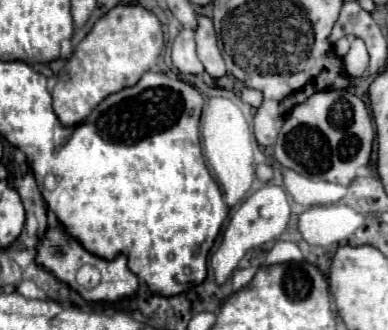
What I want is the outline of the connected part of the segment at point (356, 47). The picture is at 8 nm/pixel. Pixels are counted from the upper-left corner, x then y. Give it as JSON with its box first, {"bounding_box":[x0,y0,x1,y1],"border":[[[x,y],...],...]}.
{"bounding_box":[342,39,368,73],"border":[[[354,39],[350,45],[350,51],[342,59],[344,63],[358,63],[358,73],[364,73],[368,67],[368,51],[362,39]]]}

